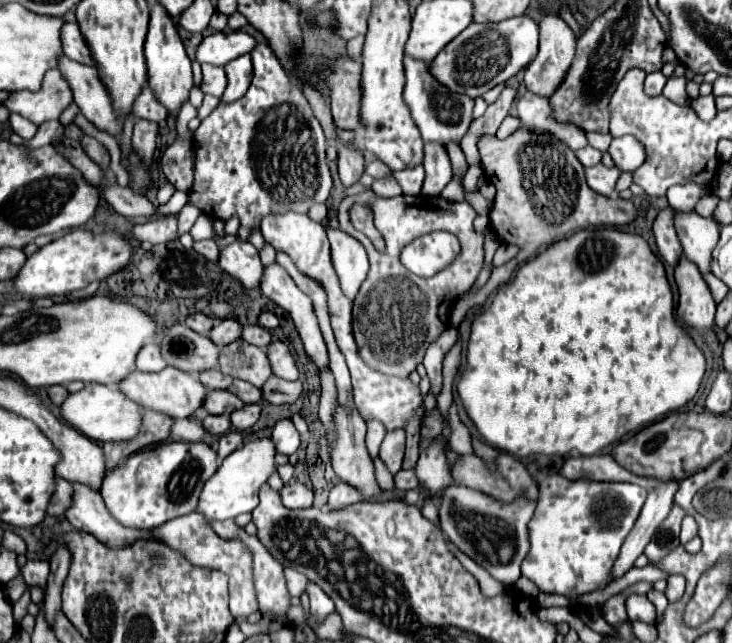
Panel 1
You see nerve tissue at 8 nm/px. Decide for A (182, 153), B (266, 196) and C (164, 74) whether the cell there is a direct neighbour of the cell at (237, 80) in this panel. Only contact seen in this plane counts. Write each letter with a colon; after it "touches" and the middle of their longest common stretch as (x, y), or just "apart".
A: apart
B: touches (248, 85)
C: apart

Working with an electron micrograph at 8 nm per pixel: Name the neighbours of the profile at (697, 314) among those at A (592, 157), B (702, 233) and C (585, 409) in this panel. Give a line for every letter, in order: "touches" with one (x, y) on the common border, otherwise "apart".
A: apart
B: touches (692, 262)
C: touches (675, 313)

